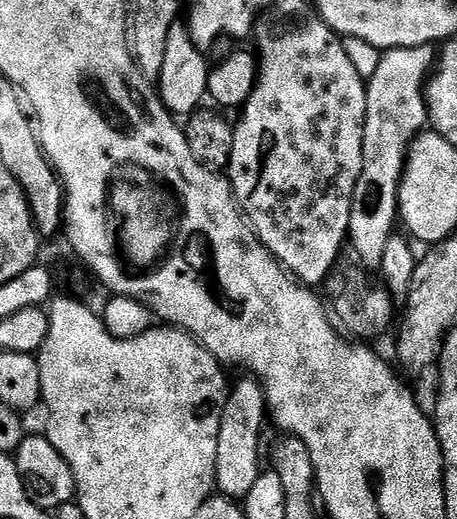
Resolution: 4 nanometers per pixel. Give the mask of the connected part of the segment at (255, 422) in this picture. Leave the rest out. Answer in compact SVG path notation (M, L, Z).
M244 379L227 390L218 427L216 489L223 496L242 499L260 478L260 428L266 425L264 389L254 379Z

